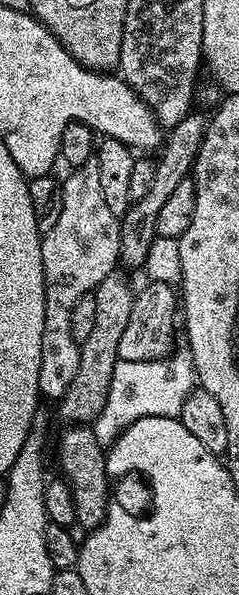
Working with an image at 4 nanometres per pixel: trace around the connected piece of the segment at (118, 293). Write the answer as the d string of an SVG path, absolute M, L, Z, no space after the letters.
M116 268L108 276L104 276L104 280L100 280L100 284L92 291L96 300L96 325L92 328L88 340L84 340L80 344L80 368L76 368L76 376L72 379L72 384L68 388L68 392L64 392L64 396L57 399L58 414L66 421L66 424L92 424L96 420L96 416L100 416L100 412L104 408L104 404L108 400L108 388L112 384L112 372L118 363L118 349L120 348L120 339L124 337L124 328L128 328L128 319L132 317L132 304L134 303L135 287L130 287L130 282L121 274L123 271Z

